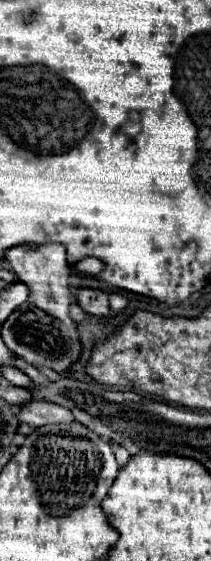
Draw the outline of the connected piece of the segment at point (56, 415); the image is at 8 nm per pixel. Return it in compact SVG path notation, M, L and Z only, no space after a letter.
M35 399L29 405L19 407L17 415L23 423L33 423L37 427L47 425L47 423L55 423L55 425L59 425L59 423L73 425L75 423L75 417L71 415L69 409L55 405L51 401L43 401L43 399Z

